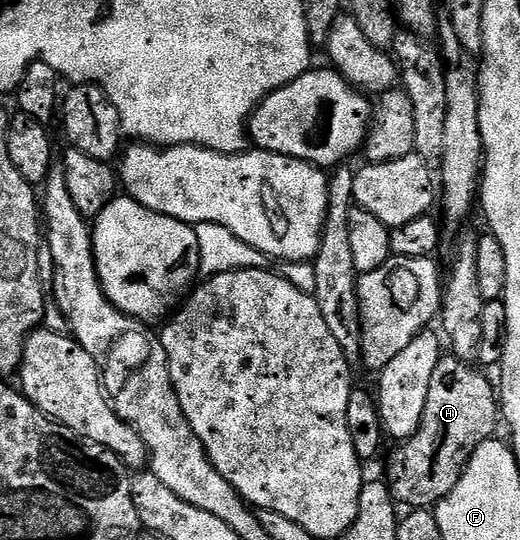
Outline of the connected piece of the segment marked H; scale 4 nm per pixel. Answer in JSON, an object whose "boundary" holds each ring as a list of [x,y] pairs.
{"boundary":[[[445,355],[438,362],[438,366],[434,366],[434,375],[430,378],[430,394],[426,394],[426,410],[422,410],[422,422],[418,426],[416,433],[403,442],[397,443],[396,448],[388,456],[388,476],[386,475],[386,483],[389,490],[392,492],[392,499],[396,501],[397,505],[404,506],[409,504],[407,507],[412,510],[428,510],[433,506],[445,500],[450,494],[450,490],[454,490],[454,486],[458,486],[458,482],[462,478],[464,473],[464,467],[468,465],[468,460],[472,456],[472,451],[482,443],[483,440],[489,439],[493,435],[492,432],[496,428],[496,420],[498,424],[498,392],[492,384],[479,372],[479,367],[471,368],[473,365],[466,360],[460,360],[454,355]]]}

